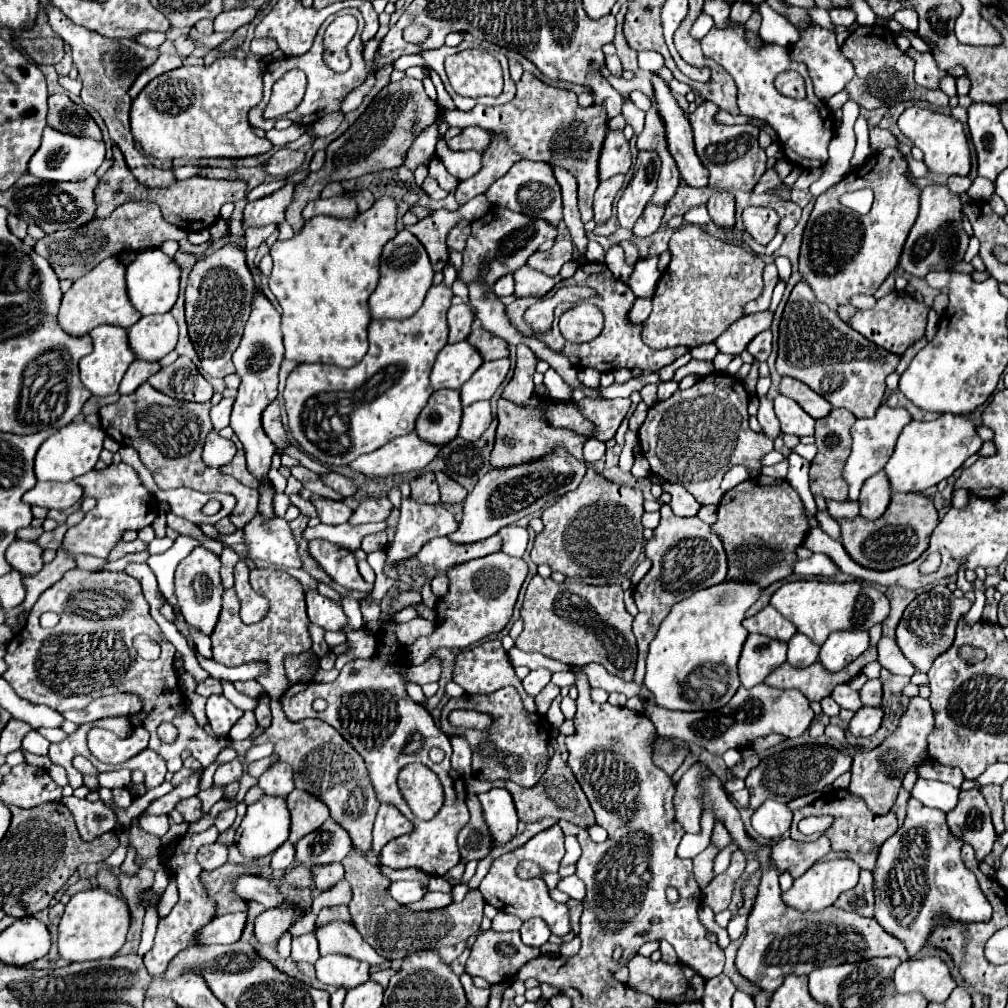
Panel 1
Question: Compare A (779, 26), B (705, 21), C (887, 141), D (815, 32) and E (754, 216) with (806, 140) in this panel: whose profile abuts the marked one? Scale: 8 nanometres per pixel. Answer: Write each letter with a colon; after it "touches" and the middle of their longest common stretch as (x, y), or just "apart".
A: touches (776, 43)
B: touches (707, 33)
C: apart
D: touches (808, 74)
E: apart

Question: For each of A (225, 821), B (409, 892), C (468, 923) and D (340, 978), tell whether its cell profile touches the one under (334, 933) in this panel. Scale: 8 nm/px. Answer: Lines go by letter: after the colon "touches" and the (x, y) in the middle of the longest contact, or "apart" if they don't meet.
A: apart
B: apart
C: touches (367, 941)
D: touches (347, 955)

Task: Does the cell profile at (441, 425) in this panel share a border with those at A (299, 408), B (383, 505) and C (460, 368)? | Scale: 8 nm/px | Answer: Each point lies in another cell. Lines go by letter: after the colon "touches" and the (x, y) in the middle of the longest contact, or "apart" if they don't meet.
A: touches (422, 409)
B: apart
C: touches (447, 388)

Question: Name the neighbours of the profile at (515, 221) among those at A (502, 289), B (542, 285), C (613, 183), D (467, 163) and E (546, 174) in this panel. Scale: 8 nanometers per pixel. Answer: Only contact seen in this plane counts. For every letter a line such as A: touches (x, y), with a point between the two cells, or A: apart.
A: touches (501, 277)
B: touches (519, 268)
C: apart
D: apart
E: touches (525, 213)

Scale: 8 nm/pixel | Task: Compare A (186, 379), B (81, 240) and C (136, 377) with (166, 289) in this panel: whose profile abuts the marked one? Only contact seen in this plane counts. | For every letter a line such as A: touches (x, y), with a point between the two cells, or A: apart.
A: apart
B: touches (147, 248)
C: apart

